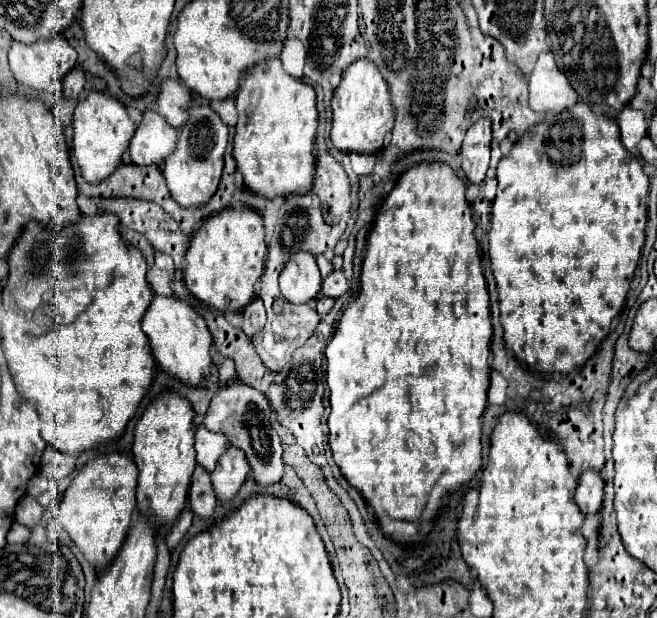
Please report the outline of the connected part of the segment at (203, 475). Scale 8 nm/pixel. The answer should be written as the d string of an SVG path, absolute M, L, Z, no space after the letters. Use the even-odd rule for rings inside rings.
M196 466L192 474L192 484L190 484L190 510L194 516L208 520L216 508L216 496L212 492L212 482L210 474Z

